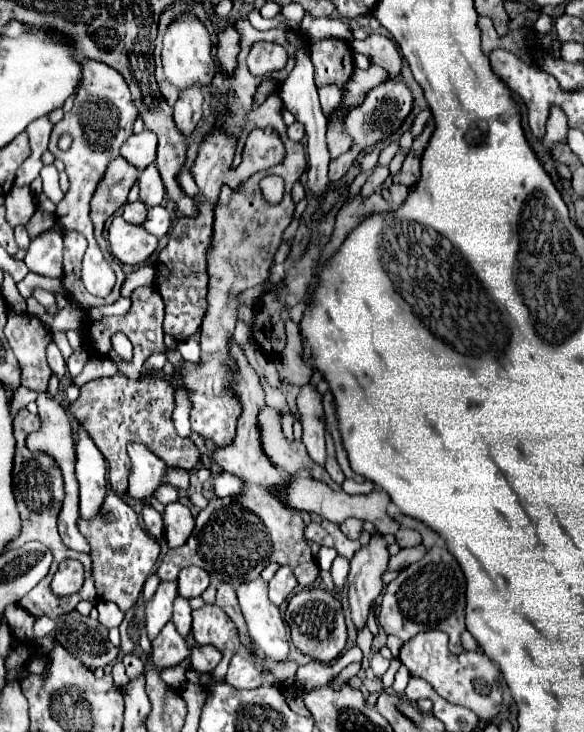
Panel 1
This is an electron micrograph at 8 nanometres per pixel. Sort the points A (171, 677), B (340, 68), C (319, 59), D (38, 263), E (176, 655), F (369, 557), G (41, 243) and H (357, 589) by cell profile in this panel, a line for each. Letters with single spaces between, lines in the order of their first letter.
A
B C
D G
E
F H

